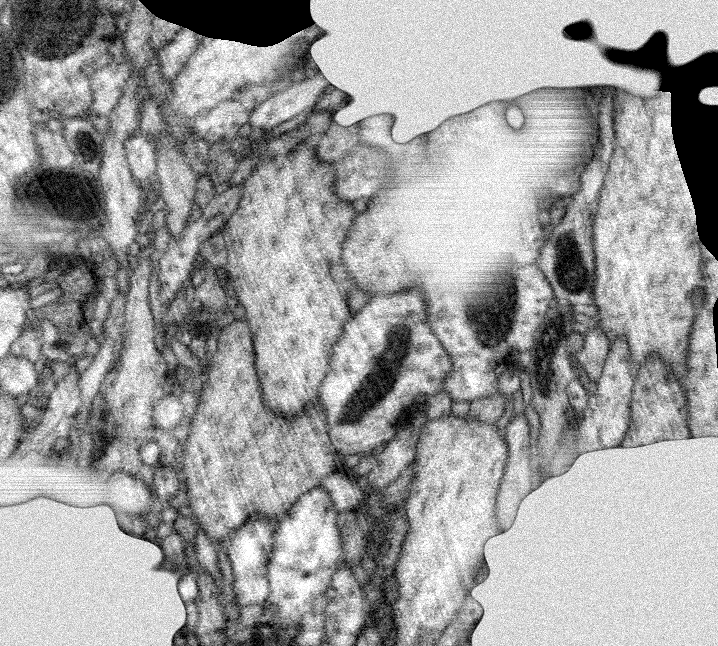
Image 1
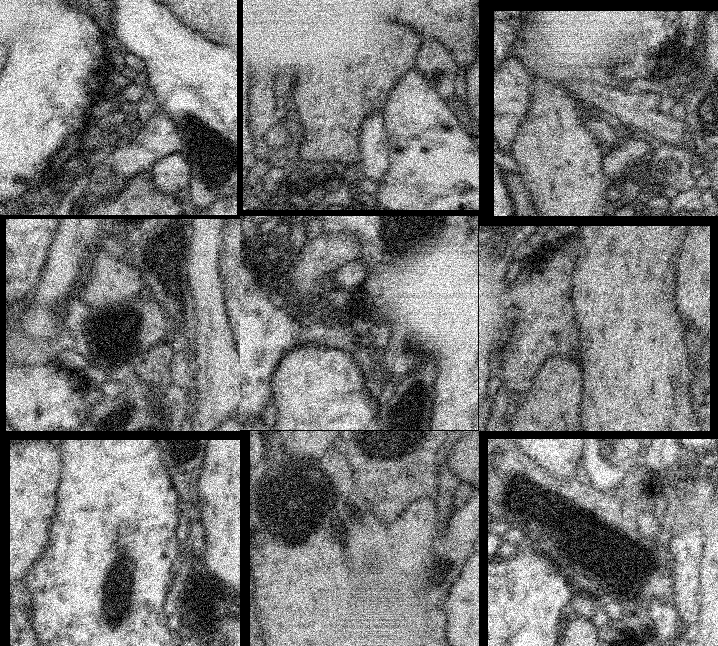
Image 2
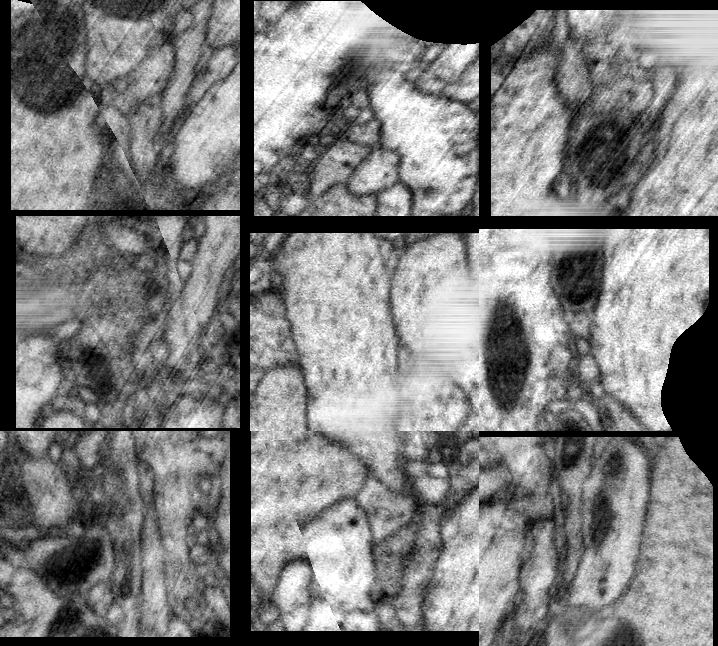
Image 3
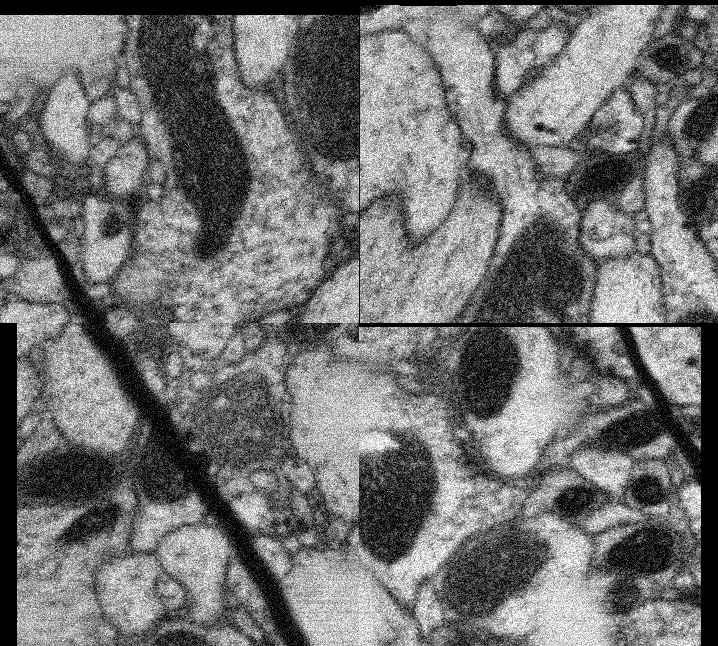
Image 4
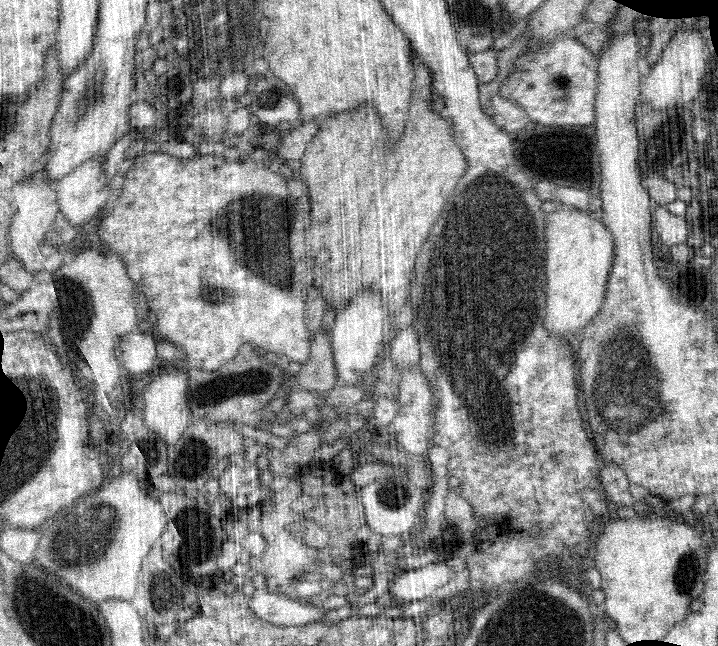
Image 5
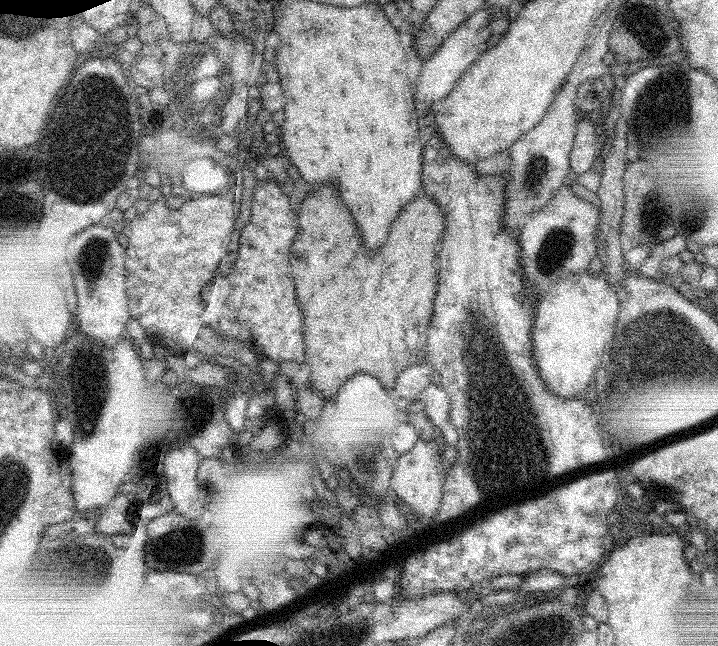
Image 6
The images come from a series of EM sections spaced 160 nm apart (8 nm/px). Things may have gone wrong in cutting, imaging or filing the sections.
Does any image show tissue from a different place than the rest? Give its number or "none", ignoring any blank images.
none

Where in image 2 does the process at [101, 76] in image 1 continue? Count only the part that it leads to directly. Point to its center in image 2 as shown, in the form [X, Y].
[412, 535]

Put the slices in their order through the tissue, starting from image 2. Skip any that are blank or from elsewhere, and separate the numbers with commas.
2, 3, 1, 6, 4, 5

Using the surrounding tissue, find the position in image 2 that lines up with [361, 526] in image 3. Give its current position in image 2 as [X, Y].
[432, 67]

